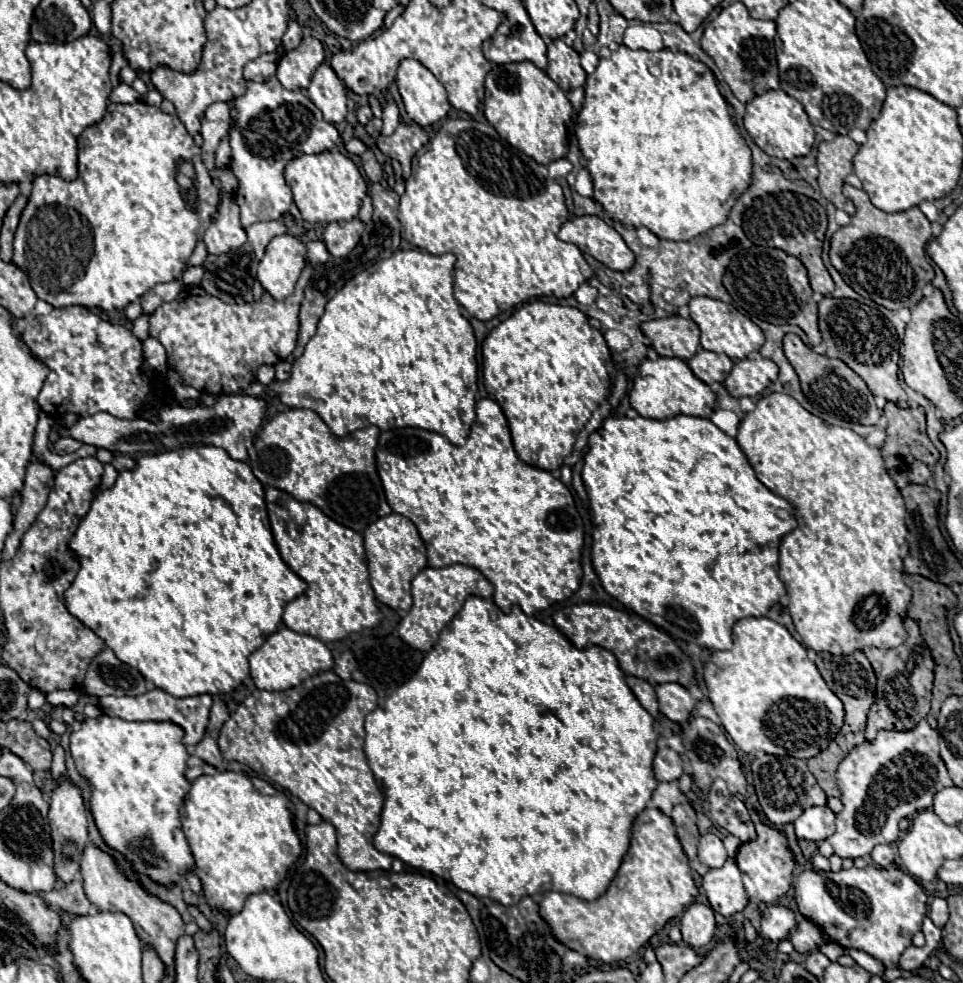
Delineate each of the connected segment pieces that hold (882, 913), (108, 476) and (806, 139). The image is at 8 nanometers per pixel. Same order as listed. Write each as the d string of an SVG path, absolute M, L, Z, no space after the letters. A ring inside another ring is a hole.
M868 865L864 869L848 869L848 871L802 871L794 883L794 897L798 903L798 911L814 921L834 943L846 949L860 949L874 959L882 961L884 967L898 967L898 959L904 949L912 943L912 935L920 931L924 913L928 911L924 889L902 869L880 869Z
M106 463L106 465L104 465L104 475L102 475L100 485L96 487L96 491L98 491L98 489L106 489L106 487L110 487L110 483L114 483L116 477L118 477L118 471L116 471L110 463Z
M782 89L766 91L746 103L744 129L750 133L754 143L766 155L778 157L778 159L794 159L794 157L808 155L814 145L814 137L816 137L814 127L810 125L802 103L798 103L794 97L786 95Z

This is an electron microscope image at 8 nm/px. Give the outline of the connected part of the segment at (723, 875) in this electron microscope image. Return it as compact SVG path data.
M728 857L722 867L708 869L702 877L702 889L710 901L710 907L724 917L740 913L748 903L742 887L742 875L732 857Z

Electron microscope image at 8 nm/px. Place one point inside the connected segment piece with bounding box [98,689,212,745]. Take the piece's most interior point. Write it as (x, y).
(191, 713)

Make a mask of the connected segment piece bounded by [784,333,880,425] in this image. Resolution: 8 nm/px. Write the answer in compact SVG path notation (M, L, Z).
M794 333L784 335L784 353L800 377L800 385L802 385L802 391L804 391L808 403L820 413L820 417L826 423L832 423L832 425L840 425L842 421L862 423L862 425L876 425L878 423L880 411L874 403L874 395L870 393L866 383L844 361L814 353Z

